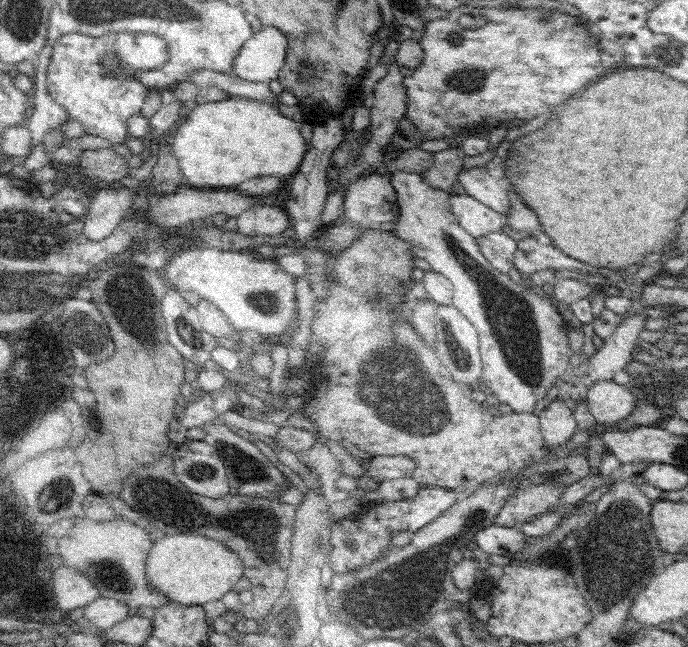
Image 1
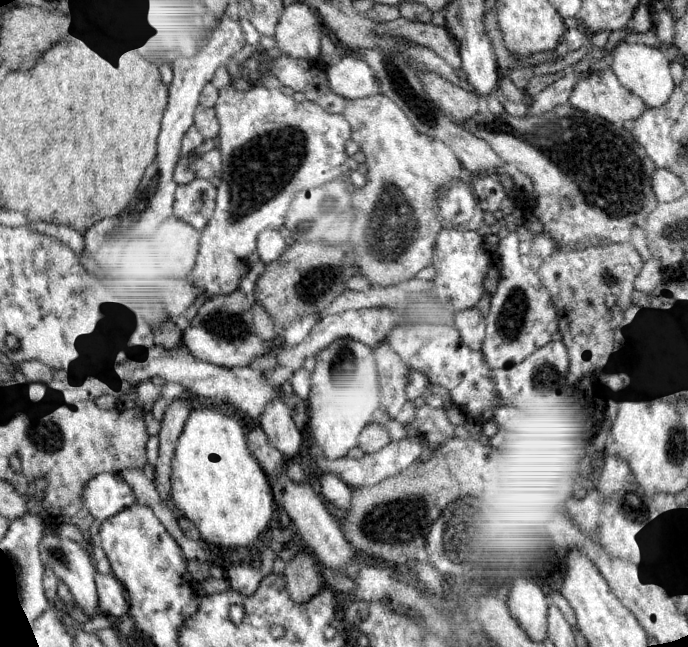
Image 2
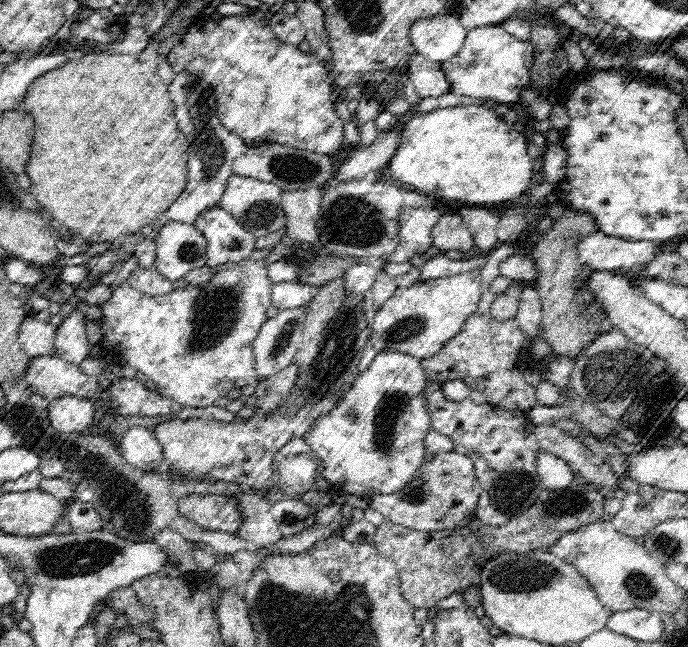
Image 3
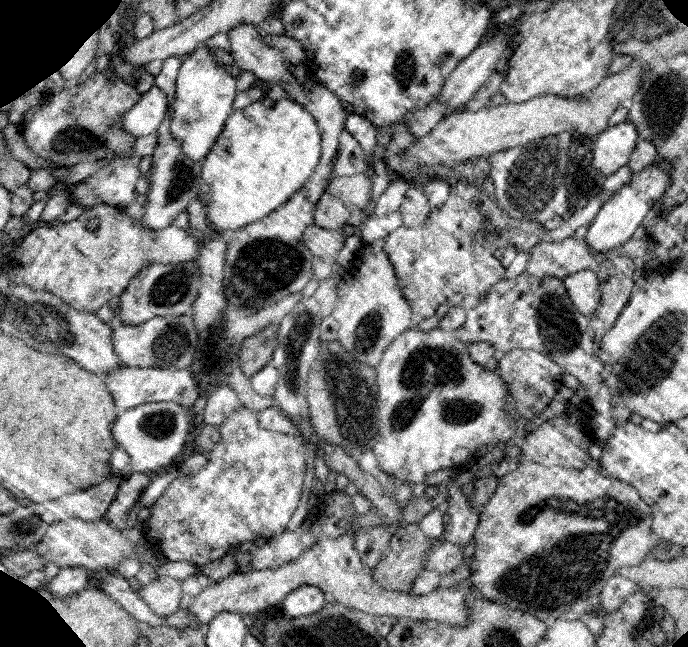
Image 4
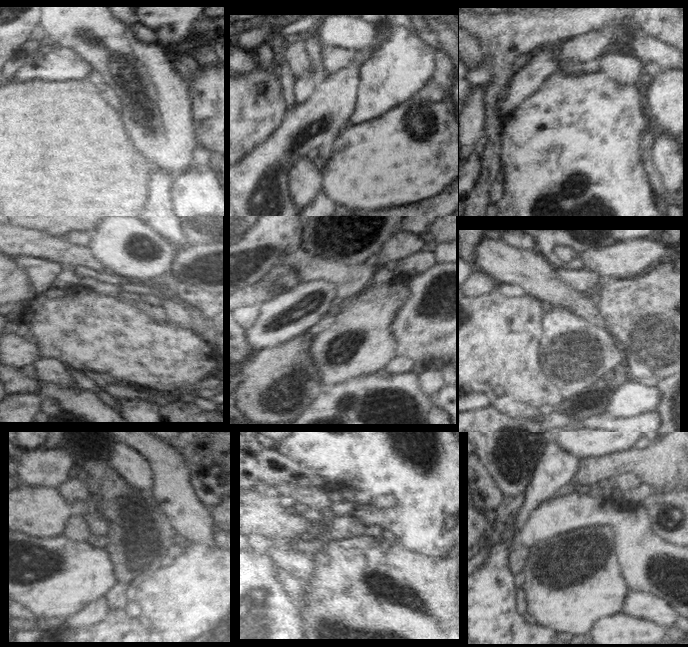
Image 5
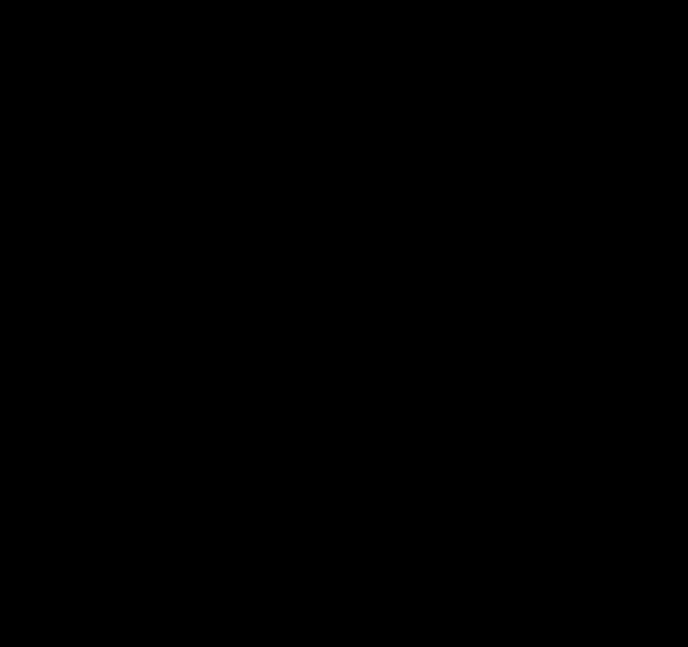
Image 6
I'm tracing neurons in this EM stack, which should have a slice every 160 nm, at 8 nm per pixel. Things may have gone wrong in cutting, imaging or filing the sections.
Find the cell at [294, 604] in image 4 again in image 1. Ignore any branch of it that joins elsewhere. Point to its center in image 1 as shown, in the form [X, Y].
[557, 424]

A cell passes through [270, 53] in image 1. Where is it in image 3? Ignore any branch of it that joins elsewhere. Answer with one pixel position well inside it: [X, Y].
[439, 39]

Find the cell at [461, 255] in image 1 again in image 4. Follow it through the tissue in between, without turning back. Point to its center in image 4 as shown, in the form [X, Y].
[253, 485]

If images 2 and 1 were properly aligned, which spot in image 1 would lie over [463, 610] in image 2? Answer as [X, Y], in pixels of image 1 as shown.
[21, 303]

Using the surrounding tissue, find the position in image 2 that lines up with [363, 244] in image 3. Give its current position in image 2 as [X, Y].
[252, 332]

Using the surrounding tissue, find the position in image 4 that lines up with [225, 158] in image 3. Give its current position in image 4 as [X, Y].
[108, 341]

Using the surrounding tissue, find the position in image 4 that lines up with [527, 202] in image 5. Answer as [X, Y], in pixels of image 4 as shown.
[387, 103]

